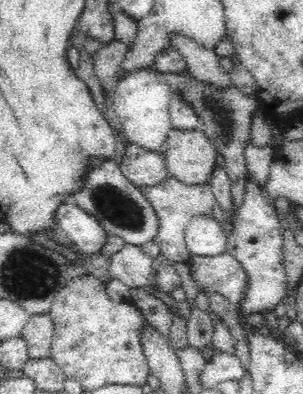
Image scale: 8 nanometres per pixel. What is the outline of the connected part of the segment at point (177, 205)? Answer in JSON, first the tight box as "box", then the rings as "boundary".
{"box":[138,164,232,274],"boundary":[[[218,164],[214,166],[210,180],[204,182],[204,184],[190,186],[190,184],[184,184],[184,182],[170,176],[168,180],[160,182],[158,186],[146,186],[146,188],[140,186],[138,190],[152,204],[152,208],[156,212],[156,218],[158,218],[158,232],[152,238],[152,242],[158,246],[160,254],[152,260],[152,274],[156,272],[156,268],[160,264],[170,264],[170,262],[188,264],[192,254],[186,246],[186,226],[188,226],[188,222],[192,222],[192,218],[212,216],[212,212],[216,208],[222,208],[226,212],[226,218],[232,212],[232,180],[230,180],[228,172],[224,170],[224,166],[218,166]]]}

